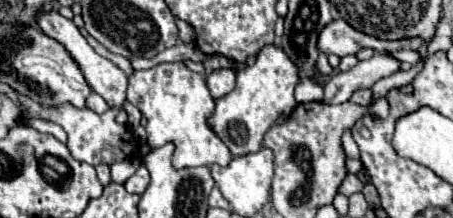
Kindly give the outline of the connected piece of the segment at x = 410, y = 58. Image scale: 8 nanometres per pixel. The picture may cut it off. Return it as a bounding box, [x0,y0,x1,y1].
[388,49,416,65]

